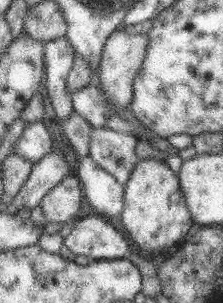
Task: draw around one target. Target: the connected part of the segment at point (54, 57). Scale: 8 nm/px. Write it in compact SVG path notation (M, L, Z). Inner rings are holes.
M67 37L44 43L45 77L48 97L56 111L56 117L65 121L74 111L72 95L66 90L66 83L74 64L76 52Z

